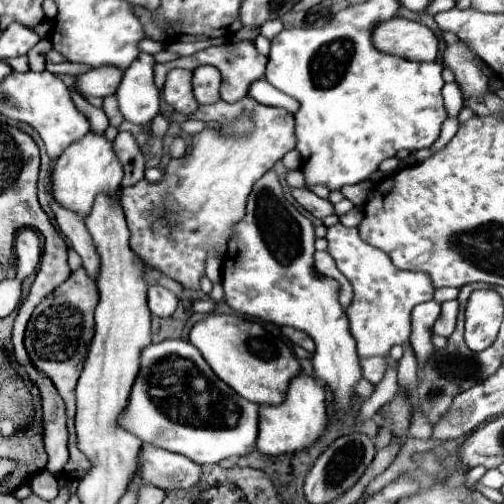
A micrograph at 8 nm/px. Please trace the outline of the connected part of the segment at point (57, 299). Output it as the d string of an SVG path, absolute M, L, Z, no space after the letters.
M85 270L73 272L59 288L55 288L49 296L43 298L43 302L33 310L31 320L25 330L25 350L29 354L29 360L35 368L39 368L43 374L51 378L55 384L59 396L65 402L67 408L67 430L69 430L69 460L65 464L65 476L71 480L77 480L87 468L89 462L85 462L85 456L75 446L75 430L73 430L73 416L75 416L75 382L83 370L83 362L87 356L87 344L93 338L93 310L99 302L99 292L89 278L85 278Z

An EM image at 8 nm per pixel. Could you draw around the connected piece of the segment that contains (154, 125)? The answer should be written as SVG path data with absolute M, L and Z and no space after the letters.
M161 114L157 118L153 118L153 122L151 122L151 136L159 138L159 140L163 140L167 136L167 120Z

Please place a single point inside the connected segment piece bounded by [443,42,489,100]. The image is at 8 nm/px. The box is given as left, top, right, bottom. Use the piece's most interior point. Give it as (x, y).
(472, 82)

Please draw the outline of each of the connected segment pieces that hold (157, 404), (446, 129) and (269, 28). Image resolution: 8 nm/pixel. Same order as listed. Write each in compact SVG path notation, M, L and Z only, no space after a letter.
M163 340L149 344L141 352L141 366L129 394L129 402L119 424L145 444L183 454L197 464L217 464L225 458L239 458L255 448L257 404L241 398L221 378L213 374L199 350L187 340Z
M447 118L442 125L441 133L437 141L431 146L432 153L436 153L443 149L455 136L455 132L457 132L457 128L459 128L459 121L457 118Z
M269 20L269 22L265 22L265 26L261 26L261 34L267 36L269 40L275 38L281 30L283 30L283 22L281 20Z

